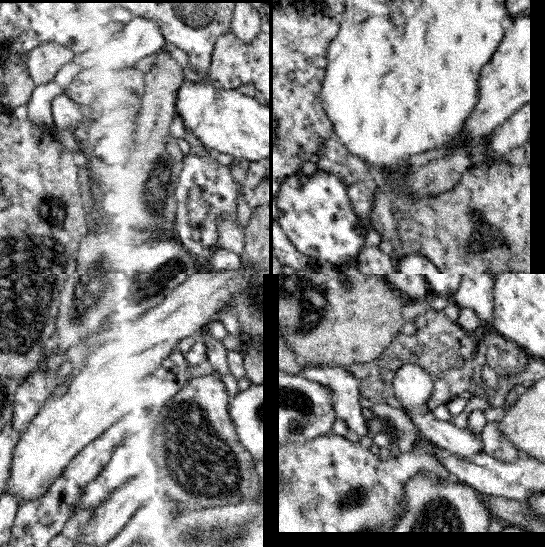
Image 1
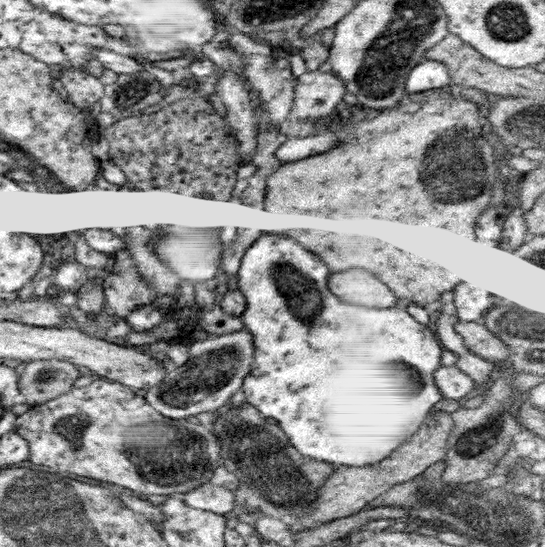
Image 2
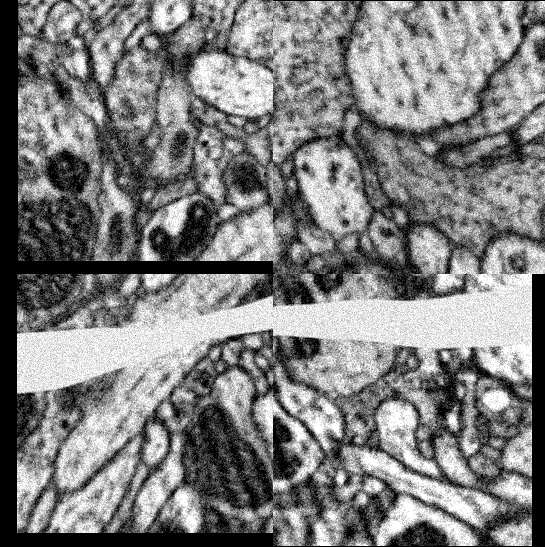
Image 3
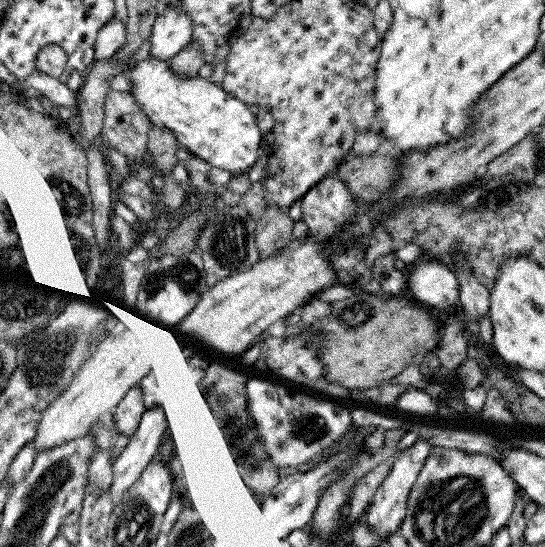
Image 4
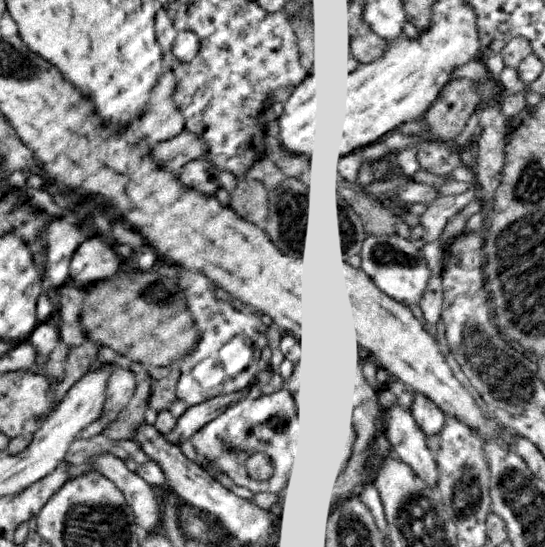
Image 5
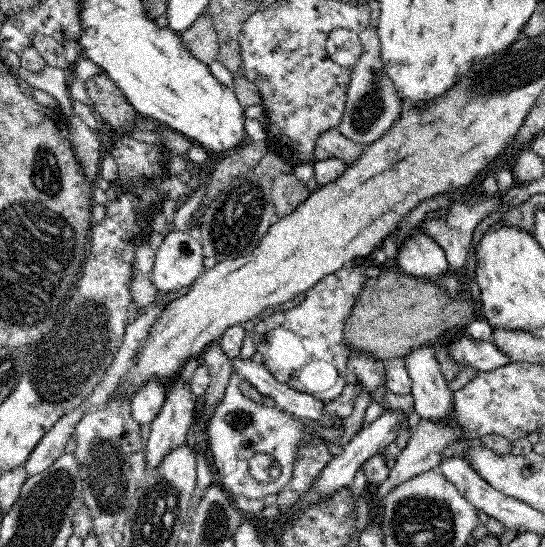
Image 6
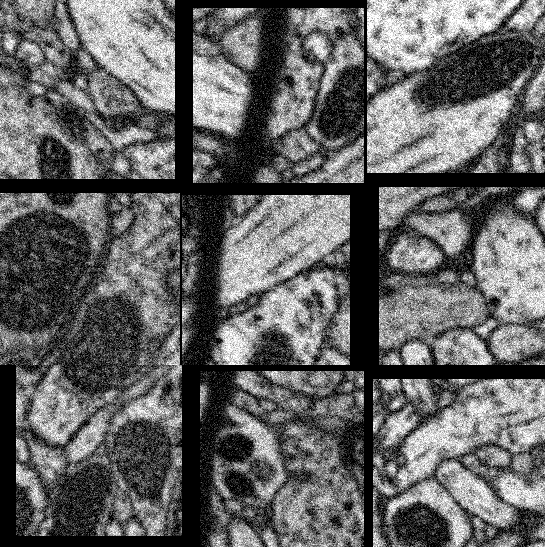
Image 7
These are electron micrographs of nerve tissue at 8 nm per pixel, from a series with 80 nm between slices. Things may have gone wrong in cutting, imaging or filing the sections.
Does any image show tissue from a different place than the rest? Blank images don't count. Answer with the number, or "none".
2

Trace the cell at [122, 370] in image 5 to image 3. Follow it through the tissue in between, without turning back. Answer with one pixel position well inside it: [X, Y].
[395, 421]

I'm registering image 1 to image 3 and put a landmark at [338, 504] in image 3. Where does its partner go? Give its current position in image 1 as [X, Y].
[354, 466]

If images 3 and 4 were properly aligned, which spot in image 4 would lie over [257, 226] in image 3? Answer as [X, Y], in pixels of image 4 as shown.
[244, 293]

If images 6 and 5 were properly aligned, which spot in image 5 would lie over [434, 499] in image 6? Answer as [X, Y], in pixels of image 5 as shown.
[84, 498]

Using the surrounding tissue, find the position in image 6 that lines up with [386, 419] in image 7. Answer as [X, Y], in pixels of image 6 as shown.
[391, 407]

